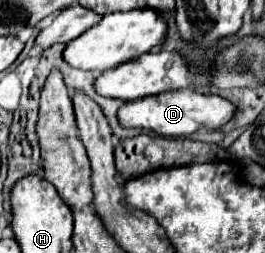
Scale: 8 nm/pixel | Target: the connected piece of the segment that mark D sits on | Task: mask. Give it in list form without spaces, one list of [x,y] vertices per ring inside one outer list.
[[[185,88],[185,90],[163,92],[157,96],[147,96],[141,100],[125,102],[119,108],[117,118],[123,128],[153,130],[155,134],[161,134],[161,136],[185,136],[185,134],[193,134],[201,126],[215,130],[221,124],[229,122],[233,114],[235,114],[235,106],[229,100],[219,98],[219,96],[205,96],[191,88]]]

